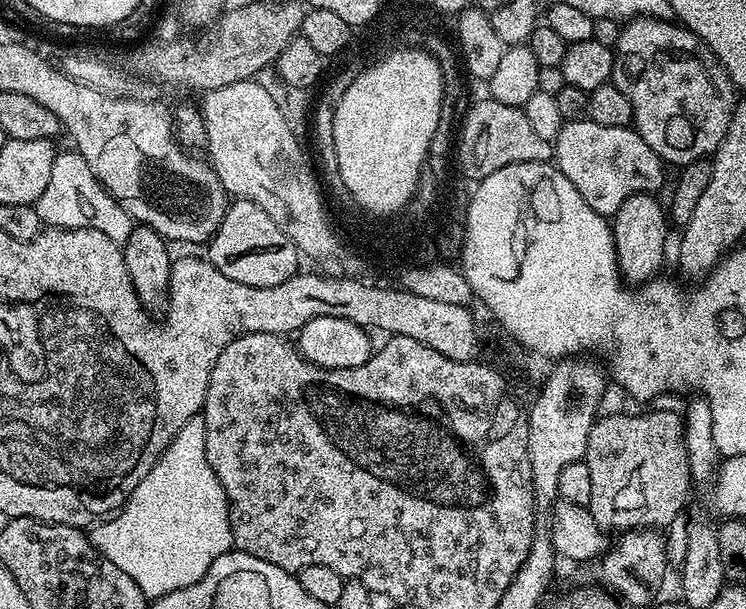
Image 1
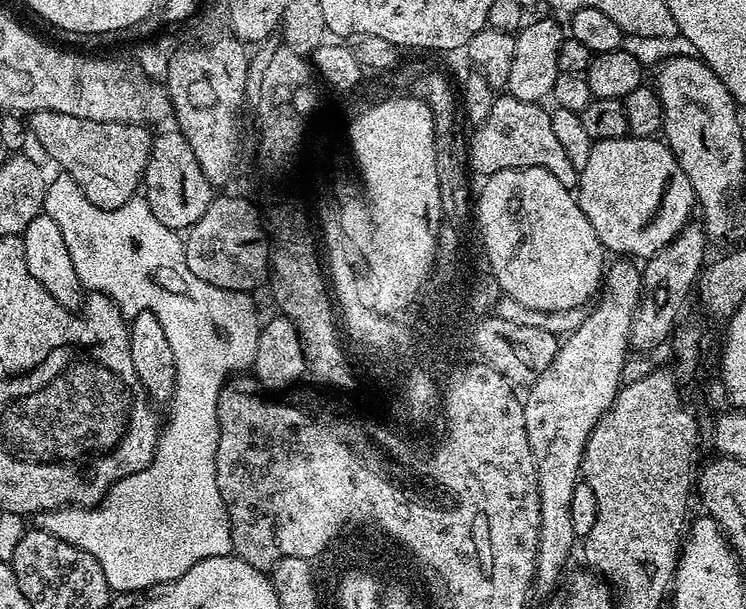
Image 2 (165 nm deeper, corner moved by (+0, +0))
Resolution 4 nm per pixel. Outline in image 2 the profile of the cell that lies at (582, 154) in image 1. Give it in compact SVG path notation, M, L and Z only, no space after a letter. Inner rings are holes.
M633 136L606 138L595 141L584 169L578 172L578 199L582 214L594 226L600 243L612 254L621 254L626 258L647 258L653 256L662 246L666 246L679 234L684 224L689 223L688 216L694 212L692 187L688 175L676 160L676 155L668 149L663 139L651 136Z

